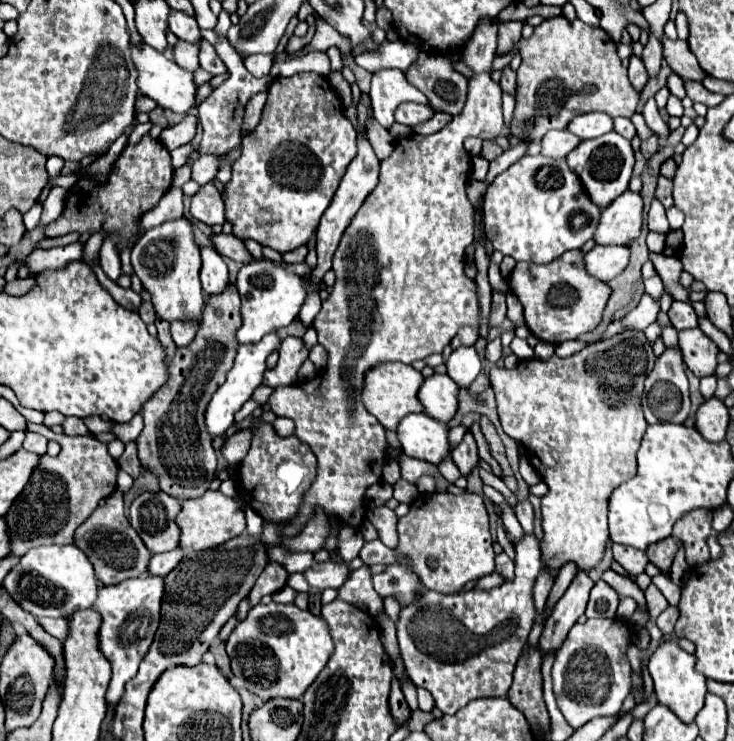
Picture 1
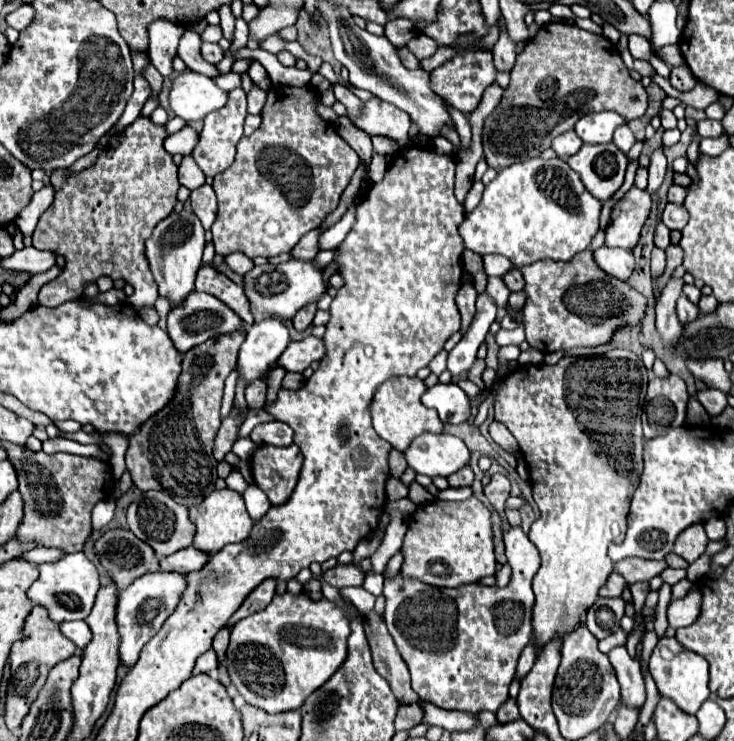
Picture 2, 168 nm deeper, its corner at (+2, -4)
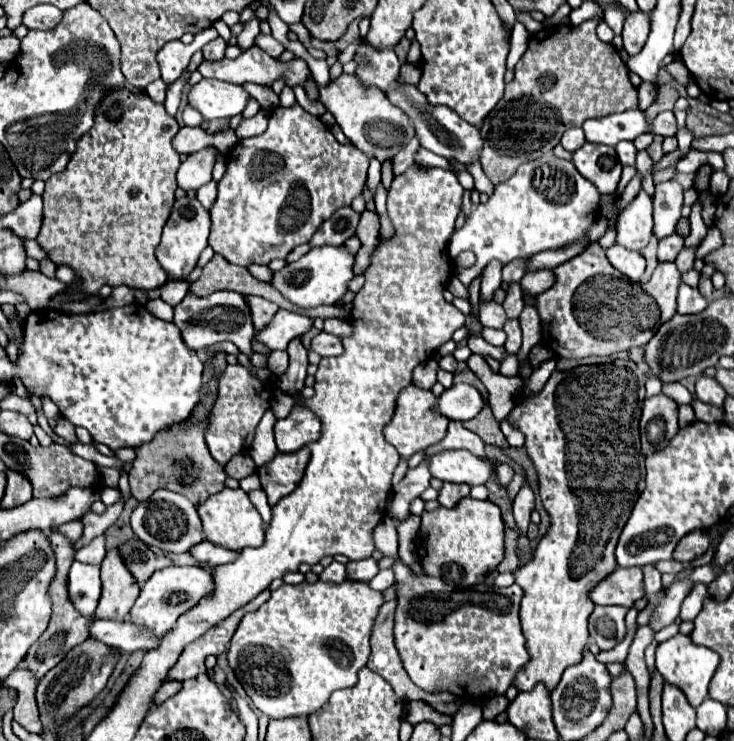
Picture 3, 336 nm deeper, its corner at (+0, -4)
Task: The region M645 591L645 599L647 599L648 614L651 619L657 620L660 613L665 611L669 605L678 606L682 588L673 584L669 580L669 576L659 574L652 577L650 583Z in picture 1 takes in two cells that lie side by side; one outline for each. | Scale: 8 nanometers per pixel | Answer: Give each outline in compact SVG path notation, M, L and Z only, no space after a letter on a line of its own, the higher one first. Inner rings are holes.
M664 574L652 577L652 582L658 587L659 591L663 593L665 599L669 602L669 605L678 606L682 592L680 586L673 584L672 581L669 580L669 576L665 576Z
M650 583L649 587L647 587L645 591L645 599L647 599L647 609L649 610L648 614L651 619L657 620L660 613L665 611L669 606L669 602L665 599L665 596L661 591L659 591L658 587L652 583Z

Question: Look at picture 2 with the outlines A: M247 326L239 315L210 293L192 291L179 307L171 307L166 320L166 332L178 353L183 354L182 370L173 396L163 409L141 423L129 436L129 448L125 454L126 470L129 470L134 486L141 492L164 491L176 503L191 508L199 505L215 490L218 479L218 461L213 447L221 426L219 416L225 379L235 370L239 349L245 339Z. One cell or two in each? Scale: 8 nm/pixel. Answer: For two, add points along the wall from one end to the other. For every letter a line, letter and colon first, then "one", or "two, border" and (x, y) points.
A: two, border (242, 322), (238, 329), (228, 333), (217, 334), (193, 346), (183, 354)

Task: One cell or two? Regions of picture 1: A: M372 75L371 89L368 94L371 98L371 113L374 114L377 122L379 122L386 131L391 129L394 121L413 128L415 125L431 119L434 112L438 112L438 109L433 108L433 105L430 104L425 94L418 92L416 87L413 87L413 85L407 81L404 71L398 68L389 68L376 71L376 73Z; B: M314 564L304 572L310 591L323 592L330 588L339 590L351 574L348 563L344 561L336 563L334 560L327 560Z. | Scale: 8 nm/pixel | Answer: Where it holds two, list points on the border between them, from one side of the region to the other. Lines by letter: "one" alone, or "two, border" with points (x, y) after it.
A: two, border (433, 112), (426, 104), (403, 101), (394, 109), (394, 120)
B: one

